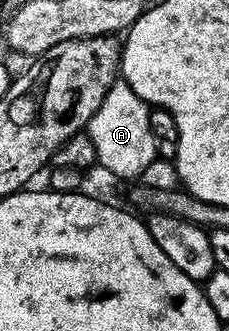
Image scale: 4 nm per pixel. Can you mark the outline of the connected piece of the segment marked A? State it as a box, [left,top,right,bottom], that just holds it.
[88,77,159,181]

